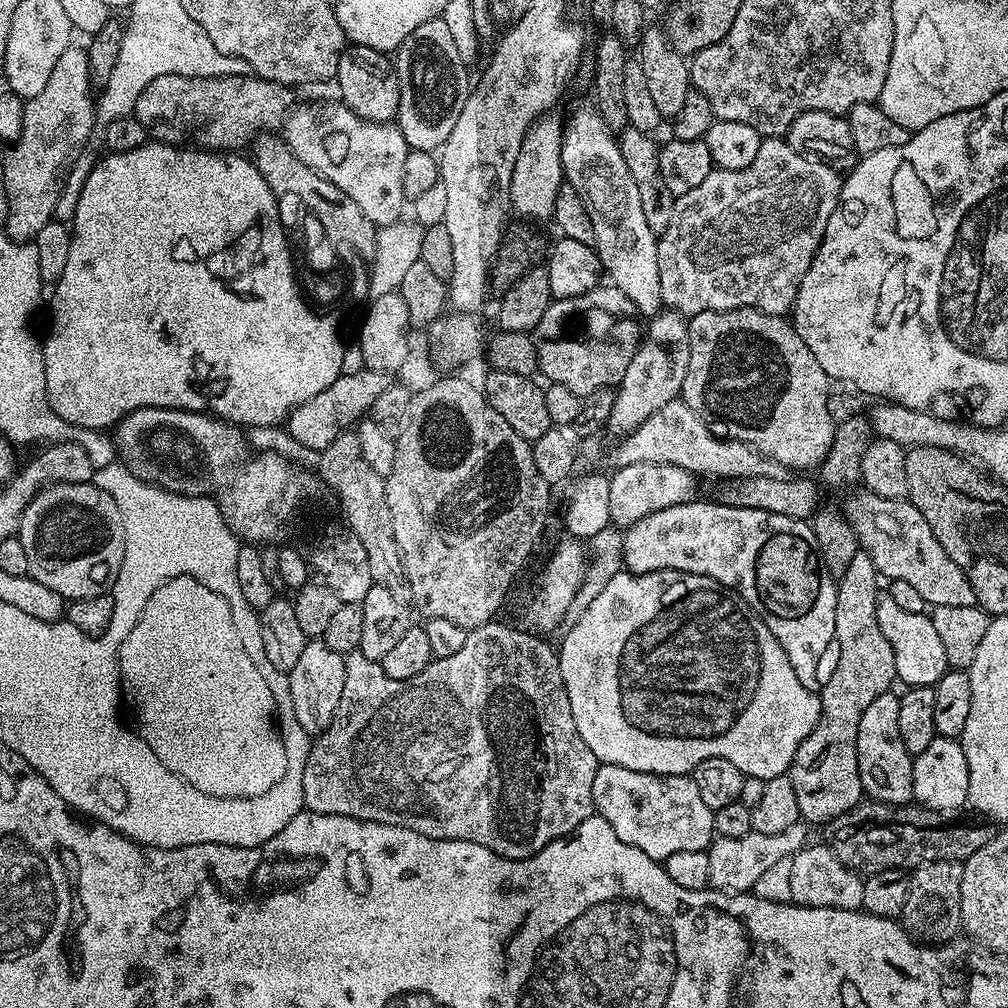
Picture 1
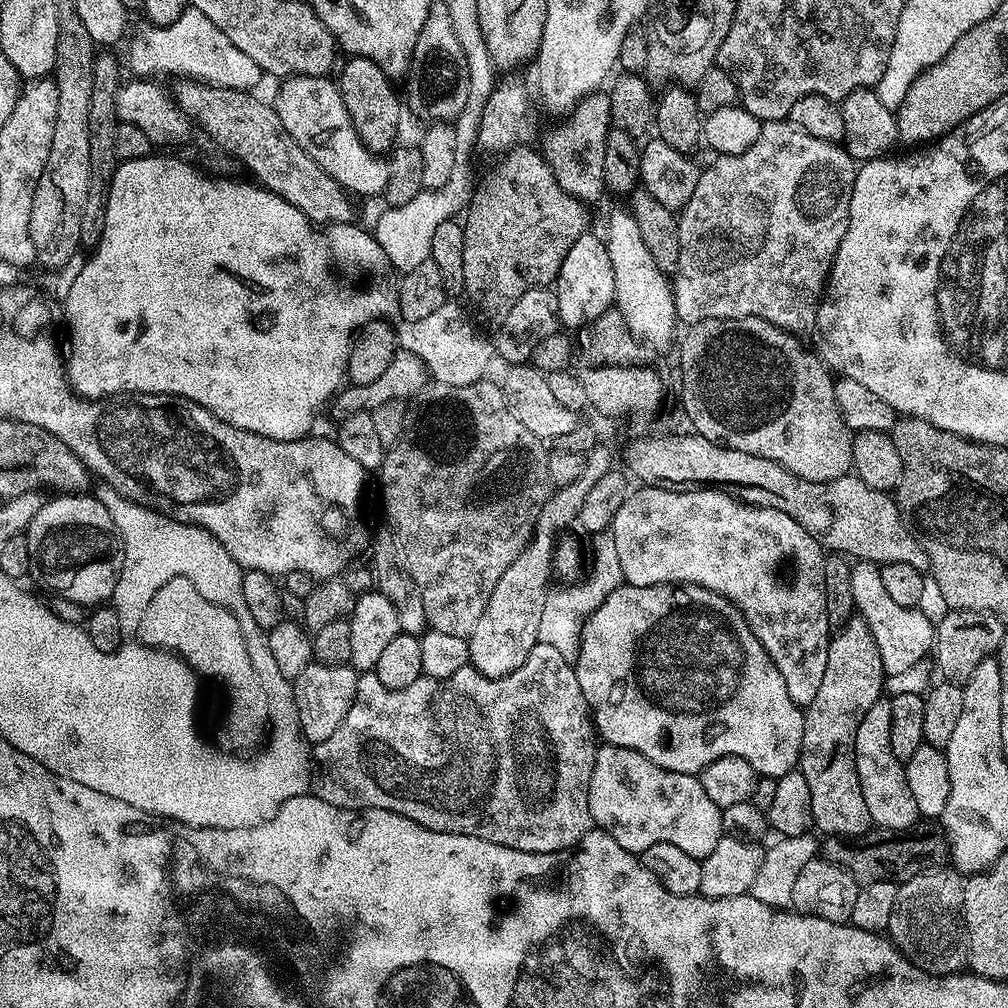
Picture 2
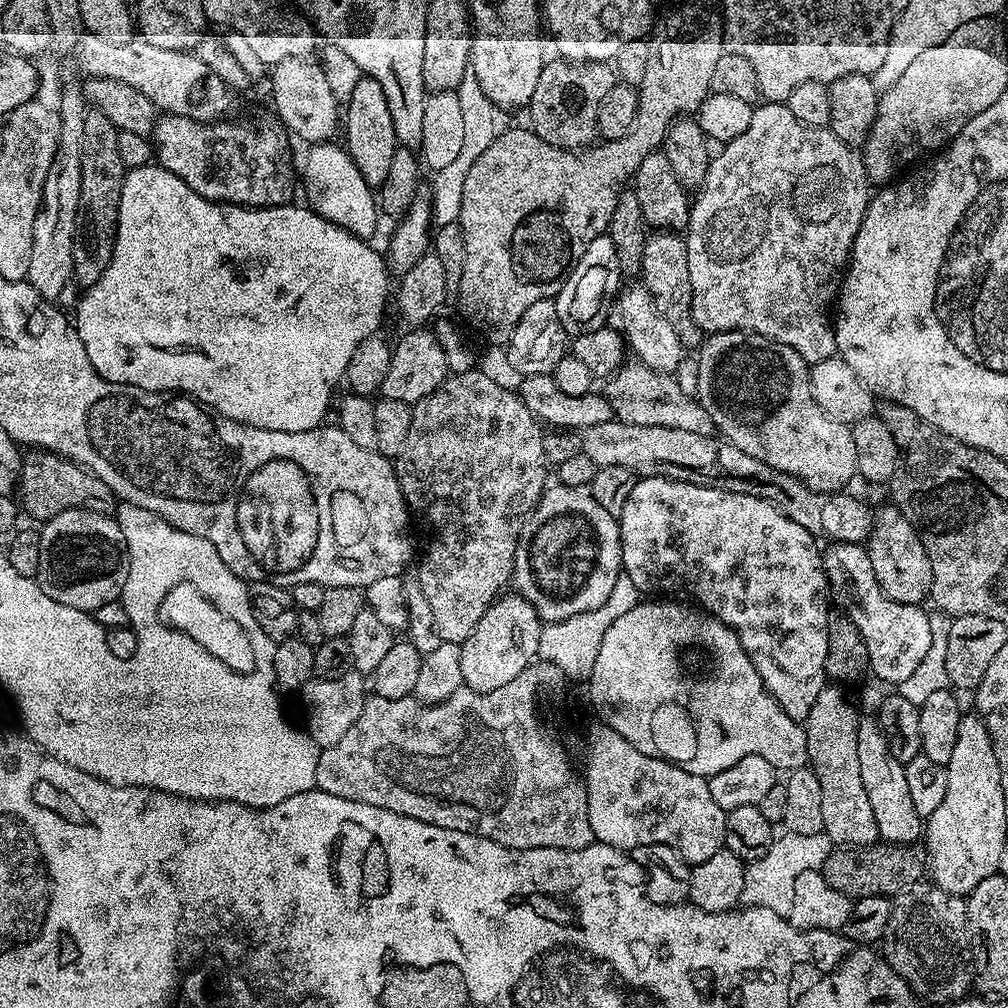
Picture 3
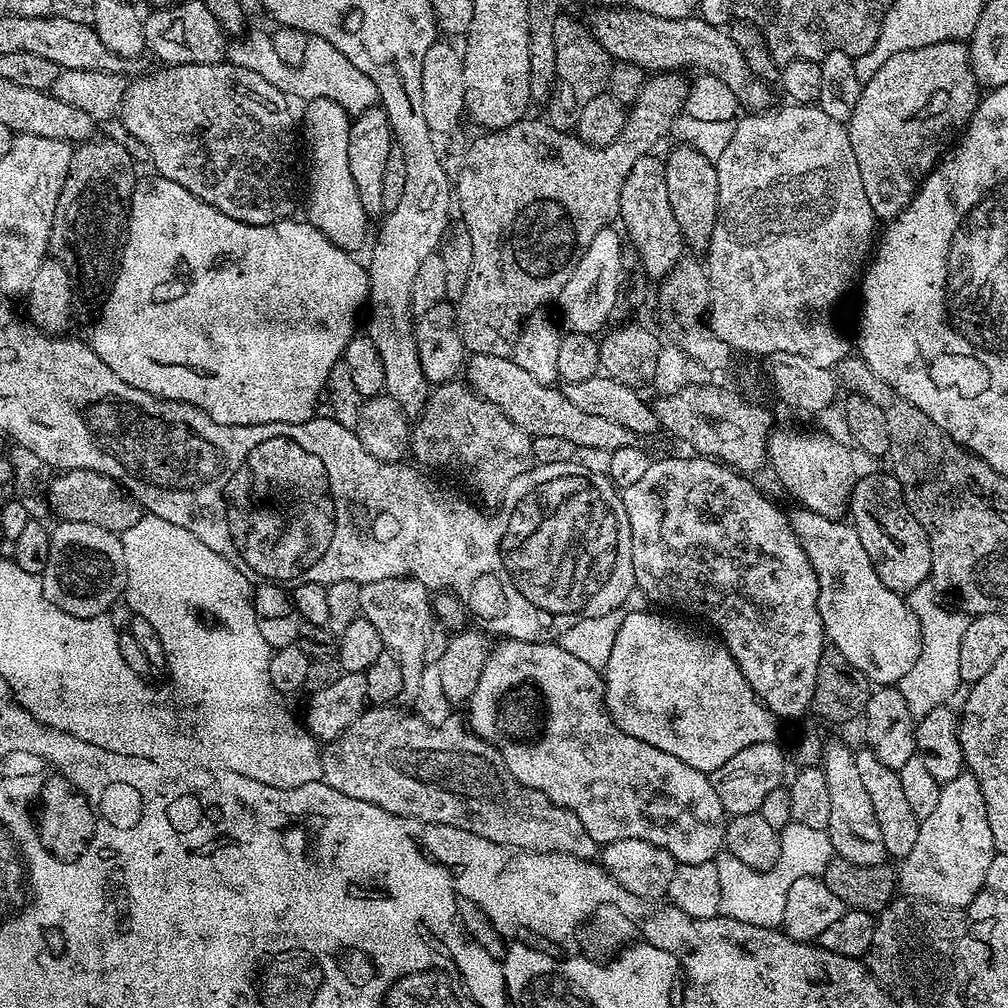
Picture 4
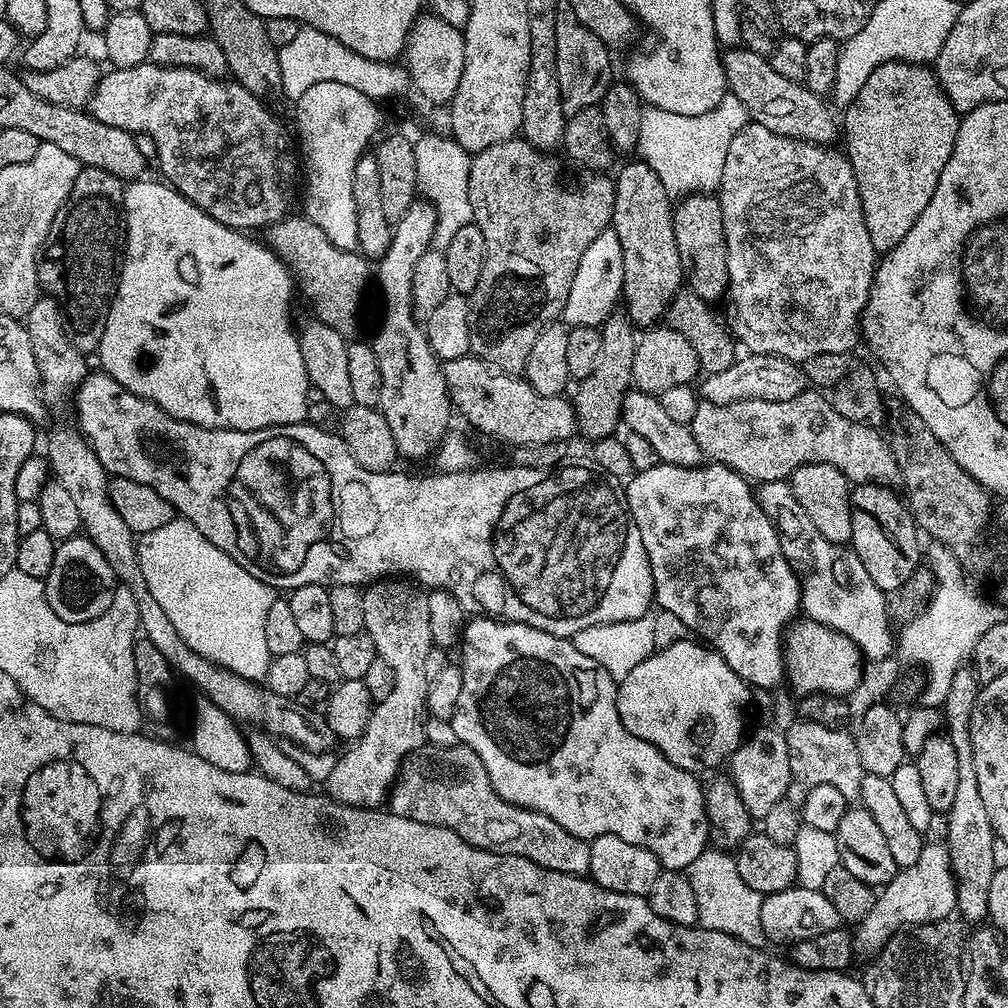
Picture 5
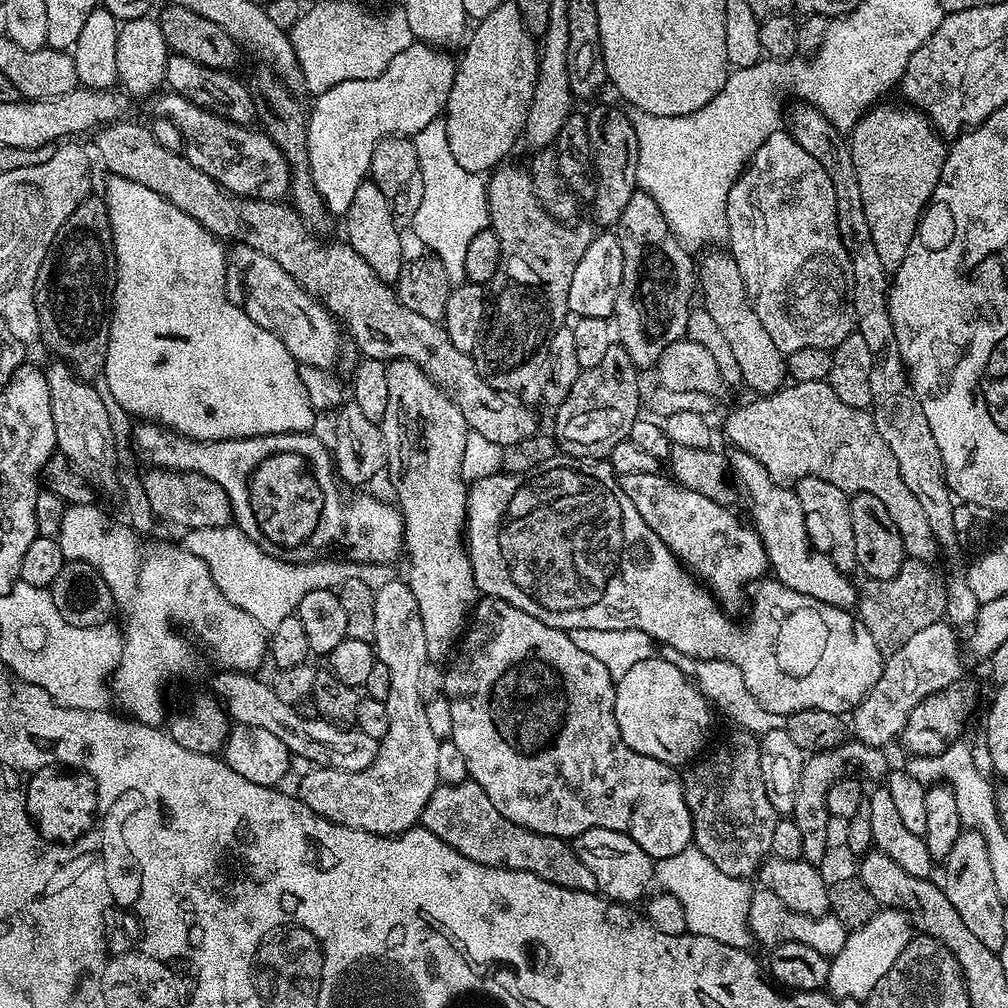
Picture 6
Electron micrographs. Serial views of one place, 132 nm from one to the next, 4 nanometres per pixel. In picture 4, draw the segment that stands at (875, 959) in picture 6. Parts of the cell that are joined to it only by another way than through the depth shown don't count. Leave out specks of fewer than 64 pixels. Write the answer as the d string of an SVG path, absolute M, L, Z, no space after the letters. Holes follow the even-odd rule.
M965 770L958 778L941 787L938 806L920 822L914 850L906 854L898 864L898 888L905 897L913 900L928 900L947 908L967 909L972 899L984 888L986 870L992 857L997 855L994 834L990 834L990 822L986 818L986 798L982 798L982 786Z

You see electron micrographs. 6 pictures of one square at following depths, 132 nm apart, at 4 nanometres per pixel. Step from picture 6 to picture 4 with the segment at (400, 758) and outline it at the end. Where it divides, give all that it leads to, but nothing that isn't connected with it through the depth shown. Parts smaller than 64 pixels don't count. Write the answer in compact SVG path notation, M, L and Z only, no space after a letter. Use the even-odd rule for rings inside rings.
M412 576L382 578L378 582L360 585L360 614L363 619L374 622L374 630L382 634L385 649L396 653L402 666L403 699L415 701L418 682L428 656L428 639L434 629L430 590Z

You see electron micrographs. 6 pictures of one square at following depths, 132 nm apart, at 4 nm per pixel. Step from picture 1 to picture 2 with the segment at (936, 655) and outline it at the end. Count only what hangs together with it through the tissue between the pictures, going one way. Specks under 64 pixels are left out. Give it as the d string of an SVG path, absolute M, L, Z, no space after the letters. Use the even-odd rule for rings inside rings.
M868 560L853 563L850 586L854 590L855 611L866 622L866 626L870 626L870 634L874 634L874 642L878 642L878 654L882 654L888 676L906 674L906 670L929 659L936 637L933 617L928 617L920 608L907 608L899 602L893 602L882 583L882 574L877 565Z

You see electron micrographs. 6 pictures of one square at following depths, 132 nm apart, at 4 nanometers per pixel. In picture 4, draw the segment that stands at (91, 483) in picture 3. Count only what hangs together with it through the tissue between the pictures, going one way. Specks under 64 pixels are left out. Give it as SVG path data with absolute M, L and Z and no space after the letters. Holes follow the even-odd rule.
M70 468L53 475L46 488L46 499L49 513L56 516L57 521L90 522L90 526L102 526L102 530L117 534L130 530L142 515L138 501L118 481L94 470Z

